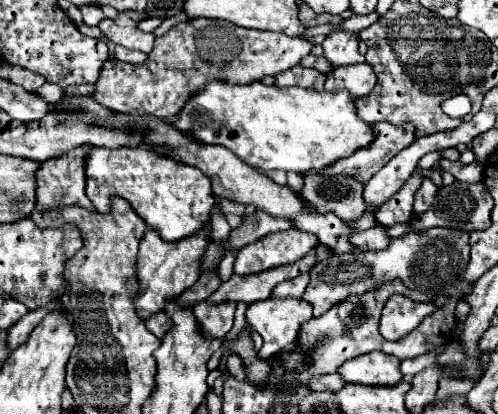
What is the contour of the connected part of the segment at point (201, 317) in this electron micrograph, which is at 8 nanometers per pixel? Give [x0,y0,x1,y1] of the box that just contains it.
[194,300,236,340]

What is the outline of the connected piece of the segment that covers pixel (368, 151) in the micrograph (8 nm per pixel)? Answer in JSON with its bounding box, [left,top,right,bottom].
[322,122,414,182]

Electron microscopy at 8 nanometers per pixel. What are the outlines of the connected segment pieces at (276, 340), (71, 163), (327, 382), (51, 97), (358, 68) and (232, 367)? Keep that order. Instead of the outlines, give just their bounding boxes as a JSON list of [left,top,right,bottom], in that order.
[[246,298,312,358],[36,146,92,210],[310,374,346,392],[36,82,63,102],[326,62,376,98],[227,357,246,381]]

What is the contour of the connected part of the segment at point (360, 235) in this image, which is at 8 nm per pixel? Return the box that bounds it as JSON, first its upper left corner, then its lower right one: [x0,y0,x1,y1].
[352,224,390,250]

